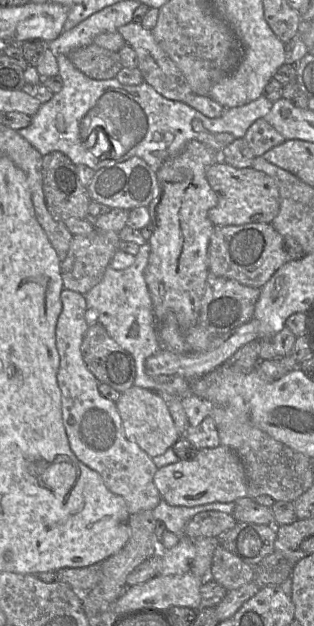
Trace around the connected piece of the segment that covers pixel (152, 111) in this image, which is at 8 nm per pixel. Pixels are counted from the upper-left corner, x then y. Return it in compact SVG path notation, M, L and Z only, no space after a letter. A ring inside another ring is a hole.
M58 55L56 60L63 81L62 89L40 106L29 126L16 131L42 156L61 152L75 166L83 164L94 171L137 156L157 172L165 160L180 154L191 140L221 152L225 146L216 141L216 134L227 132L236 139L244 138L248 128L257 119L265 117L273 106L272 101L261 95L243 106L225 109L218 118L208 118L185 102L163 97L145 81L132 86L123 85L116 78L94 80L79 71L66 55ZM194 119L202 122L205 132L193 130ZM97 128L103 129L110 141L108 153L100 153L95 145Z

